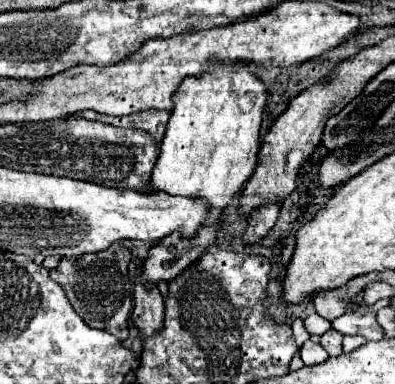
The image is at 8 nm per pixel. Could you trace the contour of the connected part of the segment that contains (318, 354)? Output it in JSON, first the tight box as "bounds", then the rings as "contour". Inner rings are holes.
{"bounds":[299,339,329,365],"contour":[[[311,339],[305,341],[305,345],[299,349],[299,355],[301,355],[301,359],[303,359],[305,365],[319,365],[319,363],[323,363],[323,361],[329,359],[327,351],[315,339],[313,341]]]}

